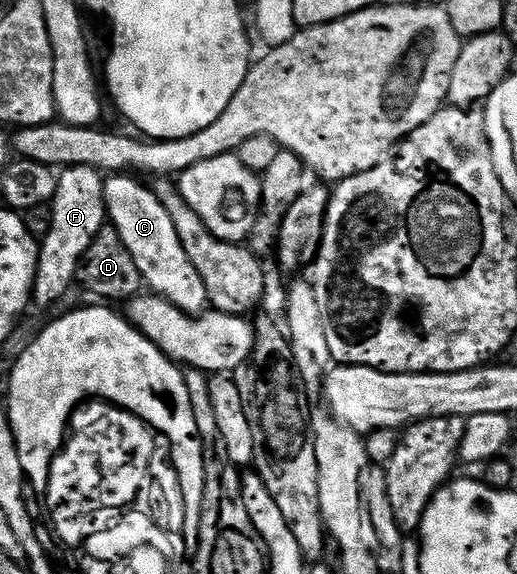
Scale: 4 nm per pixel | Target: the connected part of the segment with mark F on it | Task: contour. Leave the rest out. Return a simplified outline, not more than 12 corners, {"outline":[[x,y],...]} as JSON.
{"outline":[[58,173],[51,229],[39,244],[34,303],[47,308],[76,283],[108,223],[104,177]]}

